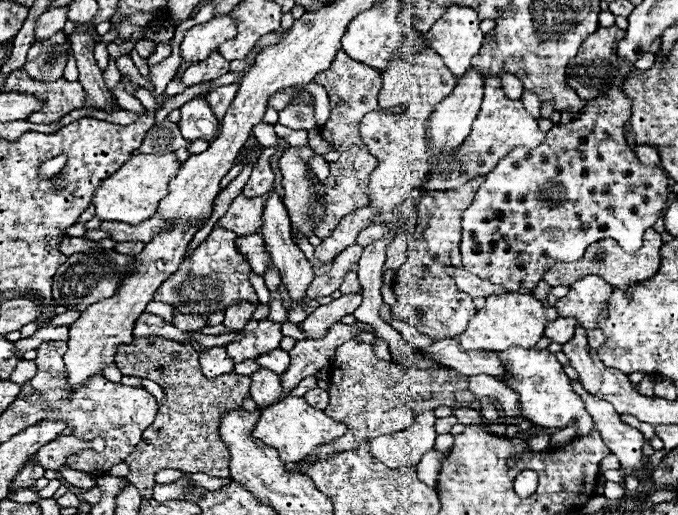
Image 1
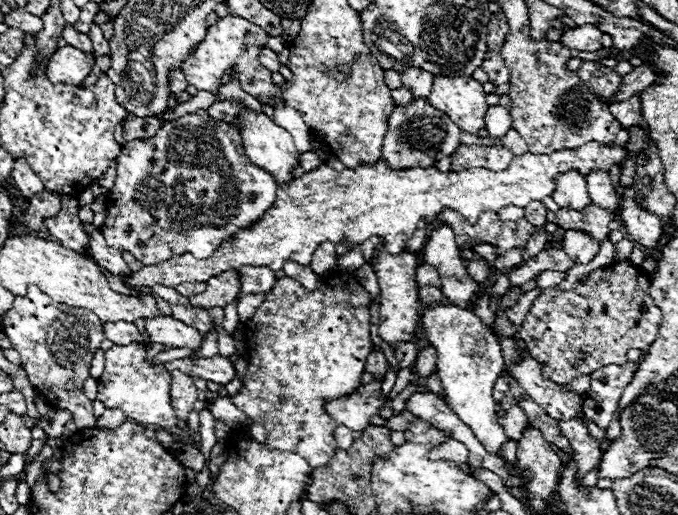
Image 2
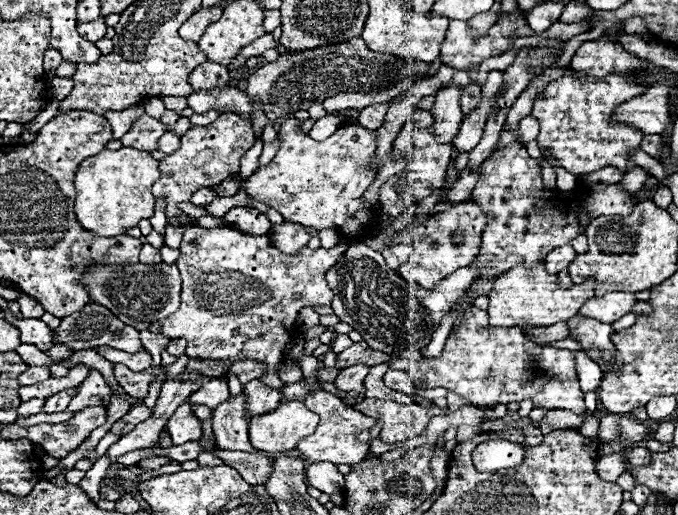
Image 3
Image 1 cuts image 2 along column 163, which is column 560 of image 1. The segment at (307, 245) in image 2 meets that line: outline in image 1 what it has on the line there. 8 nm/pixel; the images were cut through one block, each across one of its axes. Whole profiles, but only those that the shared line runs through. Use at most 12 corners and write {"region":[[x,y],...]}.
{"region":[[646,230],[638,252],[604,238],[576,262],[556,262],[548,286],[570,286],[590,274],[620,290],[660,270],[662,236]]}

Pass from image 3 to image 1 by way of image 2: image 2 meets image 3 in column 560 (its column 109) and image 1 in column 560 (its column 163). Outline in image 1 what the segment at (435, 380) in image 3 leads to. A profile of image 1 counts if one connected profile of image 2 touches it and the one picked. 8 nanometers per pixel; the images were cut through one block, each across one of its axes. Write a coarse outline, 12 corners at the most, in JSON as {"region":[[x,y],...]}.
{"region":[[548,348],[498,352],[522,418],[592,428]]}

